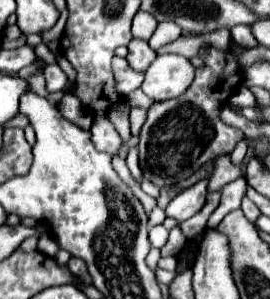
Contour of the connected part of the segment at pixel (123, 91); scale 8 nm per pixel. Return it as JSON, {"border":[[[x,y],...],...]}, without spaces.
{"border":[[[113,57],[113,75],[117,81],[119,95],[129,95],[143,83],[143,73],[131,69],[127,59],[121,59],[121,57]]]}

